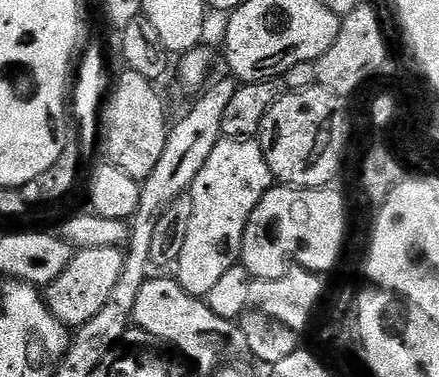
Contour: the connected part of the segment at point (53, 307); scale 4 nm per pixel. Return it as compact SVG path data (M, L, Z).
M117 247L78 251L68 269L44 288L46 307L67 329L77 329L92 321L113 297L113 290L125 269L126 256Z

